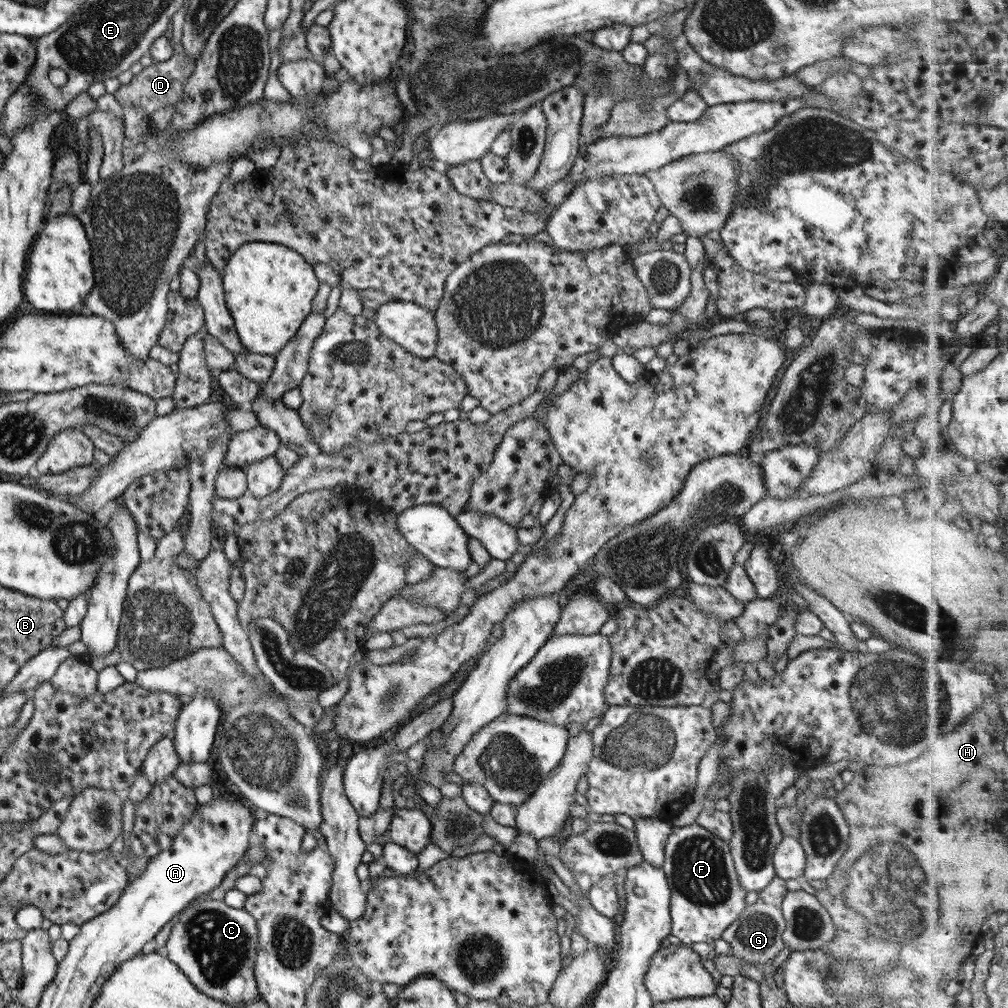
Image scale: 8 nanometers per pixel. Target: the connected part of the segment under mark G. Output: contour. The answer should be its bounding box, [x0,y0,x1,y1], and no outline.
[720,876,787,967]

